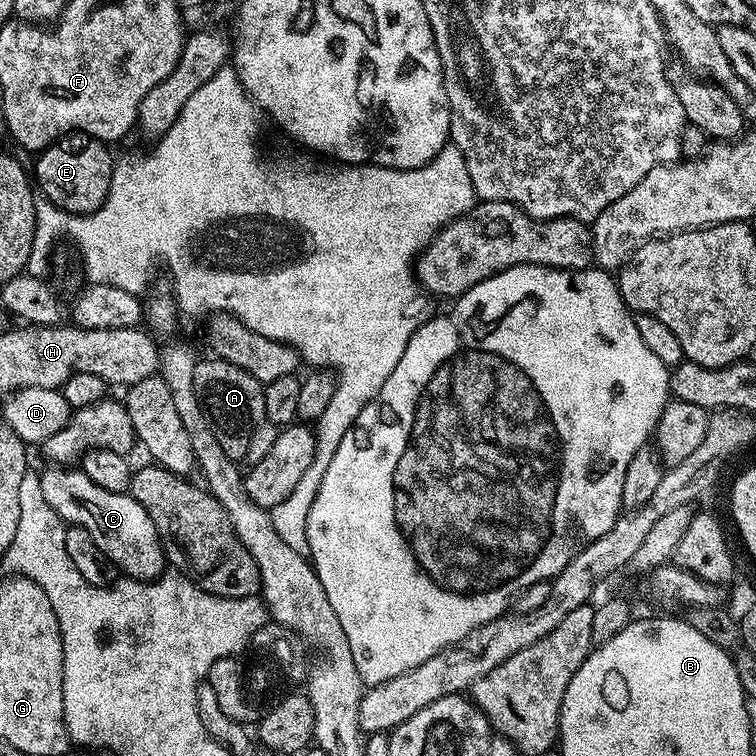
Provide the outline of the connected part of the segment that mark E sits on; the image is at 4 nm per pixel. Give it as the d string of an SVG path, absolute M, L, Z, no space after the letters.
M69 134L59 142L44 149L35 157L36 160L36 176L34 172L34 180L44 191L43 199L47 203L56 205L67 214L91 214L97 212L103 206L108 197L108 191L112 185L112 170L114 167L114 159L108 153L109 145L103 140L98 140L94 136L86 136L83 134Z

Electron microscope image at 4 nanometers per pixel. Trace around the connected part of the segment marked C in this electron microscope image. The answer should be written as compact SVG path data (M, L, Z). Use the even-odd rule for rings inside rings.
M72 466L69 472L55 472L43 469L40 472L42 494L48 505L65 522L79 523L90 530L98 550L106 554L125 577L133 580L151 581L160 576L166 568L164 547L160 544L160 535L150 520L150 514L128 492L111 492L94 486L90 478L79 467ZM80 511L84 513L80 516Z

